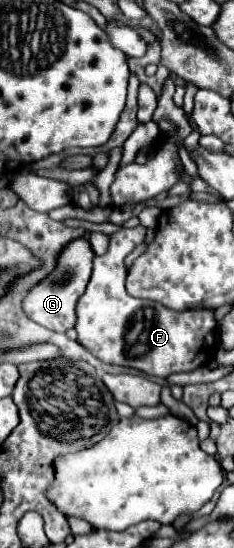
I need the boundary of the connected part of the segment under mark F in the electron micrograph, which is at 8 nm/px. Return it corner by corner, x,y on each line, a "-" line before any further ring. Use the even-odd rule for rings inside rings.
135,226
131,230
117,230
109,236
109,250
93,258
93,274
85,294
77,304
77,342
93,356
107,364
129,366
151,376
167,378
177,372
191,372
203,366
217,346
217,322
211,310
183,310
171,312
153,300
139,300
125,292
125,256
143,242
147,228

